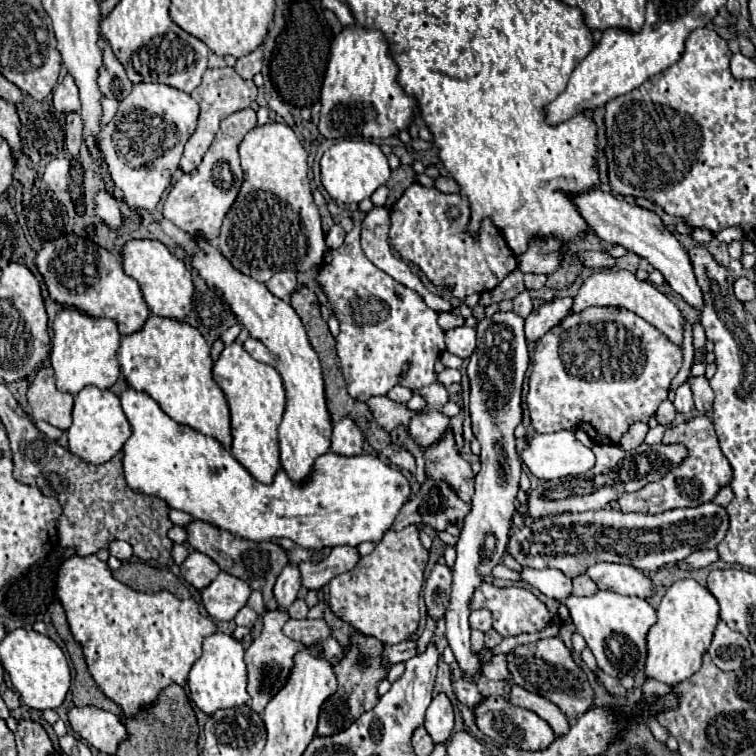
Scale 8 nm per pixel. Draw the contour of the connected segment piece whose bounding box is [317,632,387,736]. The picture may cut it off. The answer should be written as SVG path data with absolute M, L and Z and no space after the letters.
M355 632L349 638L349 644L343 648L343 658L335 666L339 688L321 706L321 714L317 722L319 736L331 736L333 732L345 730L349 724L353 724L353 720L357 720L357 716L361 716L361 712L367 712L377 704L379 700L377 686L387 676L387 668L383 664L383 648L385 644L375 636Z

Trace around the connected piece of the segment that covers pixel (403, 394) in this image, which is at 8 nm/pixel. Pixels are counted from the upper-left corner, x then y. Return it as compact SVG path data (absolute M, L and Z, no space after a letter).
M397 385L387 393L387 396L395 402L405 404L411 399L413 392L408 388Z

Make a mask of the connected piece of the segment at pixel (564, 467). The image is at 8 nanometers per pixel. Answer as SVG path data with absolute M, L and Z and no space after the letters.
M571 430L551 432L551 434L537 434L529 440L527 448L523 450L523 462L531 470L533 476L541 480L553 480L553 478L565 478L565 476L577 476L595 466L595 454L591 448L583 446Z

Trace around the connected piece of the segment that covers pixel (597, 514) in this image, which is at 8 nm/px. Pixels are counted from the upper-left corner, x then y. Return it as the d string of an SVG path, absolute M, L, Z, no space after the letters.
M713 502L695 506L695 508L675 508L661 514L621 512L615 508L589 510L581 514L567 512L567 514L537 518L531 526L523 526L519 532L513 532L509 538L509 554L521 566L529 566L535 570L557 568L569 578L575 578L577 574L585 574L589 564L597 564L597 562L617 562L617 564L627 564L627 566L635 566L639 570L651 572L651 570L659 570L665 564L681 562L695 550L717 548L717 544L725 538L727 528L729 528L729 516L725 514L725 508Z

